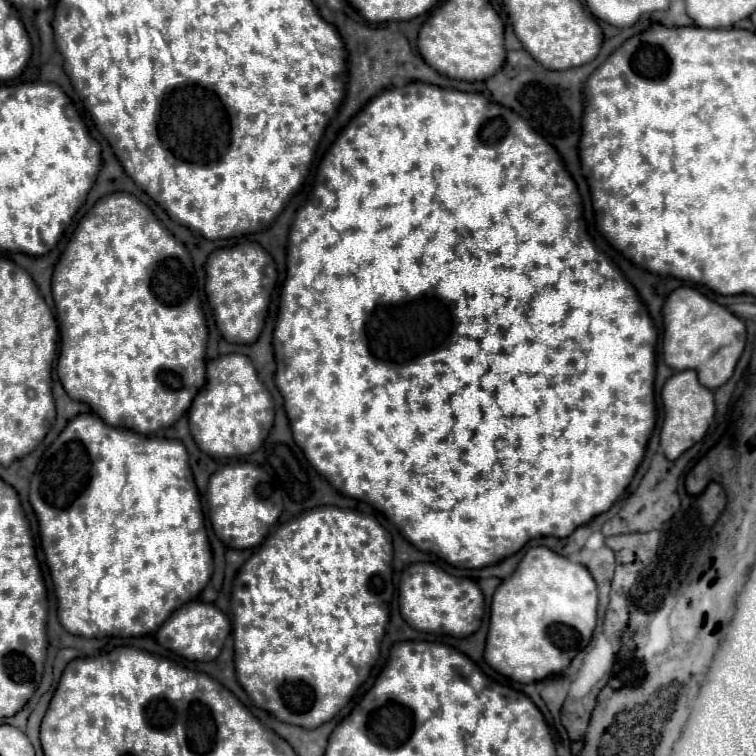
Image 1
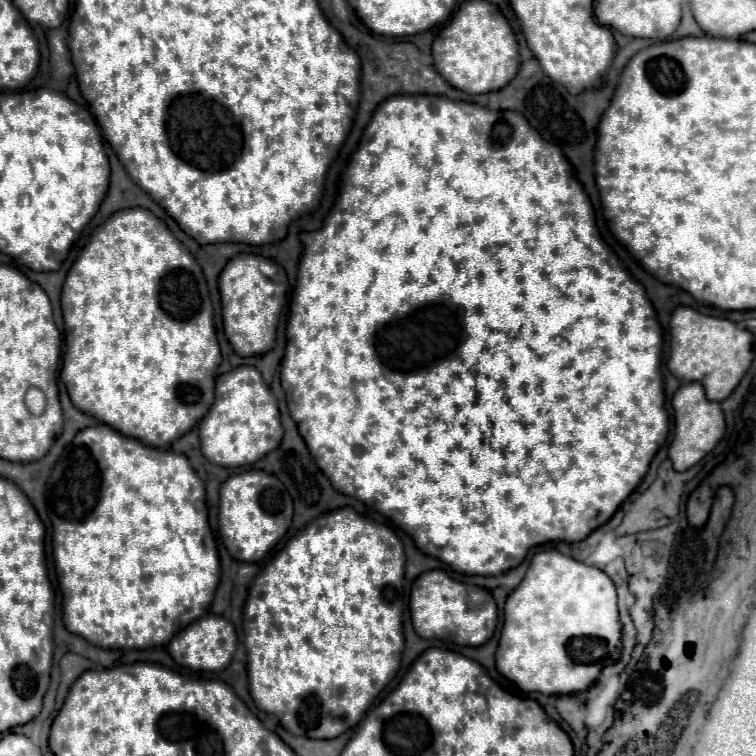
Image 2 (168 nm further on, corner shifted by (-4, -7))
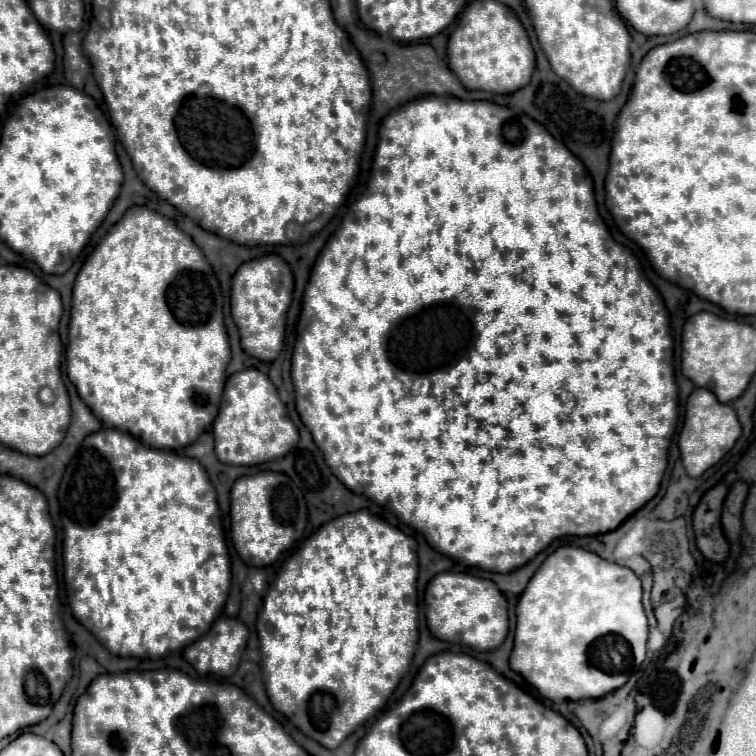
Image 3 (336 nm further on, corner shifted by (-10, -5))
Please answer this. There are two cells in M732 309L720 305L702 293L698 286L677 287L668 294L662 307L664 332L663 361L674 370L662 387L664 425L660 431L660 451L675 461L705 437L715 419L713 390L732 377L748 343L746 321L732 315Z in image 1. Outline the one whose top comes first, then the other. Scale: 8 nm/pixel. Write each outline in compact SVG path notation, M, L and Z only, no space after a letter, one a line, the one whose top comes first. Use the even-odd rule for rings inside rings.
M698 286L677 287L668 294L662 307L664 332L663 361L674 370L696 370L699 383L715 390L732 377L742 352L748 343L746 321L732 315L732 309L720 305L702 293Z
M694 369L674 371L664 383L661 393L661 401L664 404L664 425L660 431L660 451L668 461L675 461L705 437L715 419L715 398L713 390L699 383L699 377Z

